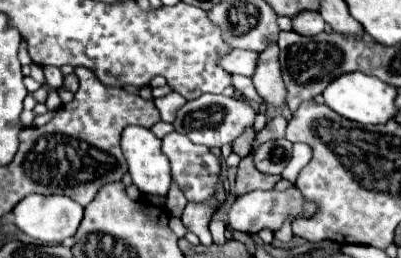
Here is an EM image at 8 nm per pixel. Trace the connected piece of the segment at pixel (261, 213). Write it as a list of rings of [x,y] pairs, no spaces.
[[[291,185],[289,189],[285,191],[251,191],[251,193],[245,193],[241,197],[235,199],[235,203],[229,207],[229,213],[227,213],[227,225],[233,229],[233,231],[243,231],[243,233],[249,233],[249,235],[255,235],[259,233],[261,229],[269,229],[269,231],[279,231],[281,225],[287,221],[287,219],[297,219],[297,217],[309,217],[309,215],[315,215],[317,211],[317,203],[313,201],[307,201],[303,197],[303,193]]]

